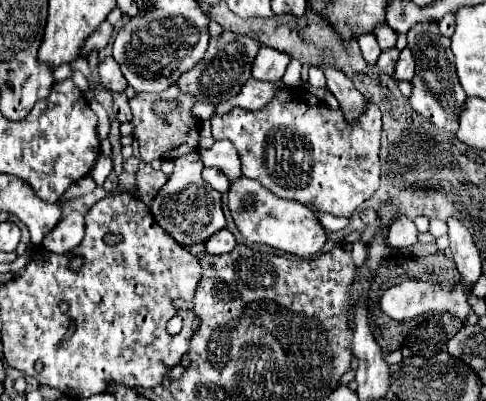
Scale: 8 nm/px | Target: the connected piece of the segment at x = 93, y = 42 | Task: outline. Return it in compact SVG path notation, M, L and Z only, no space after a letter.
M105 20L105 22L83 42L83 46L81 46L81 58L87 58L93 50L101 52L101 50L109 44L111 36L113 36L113 26Z

